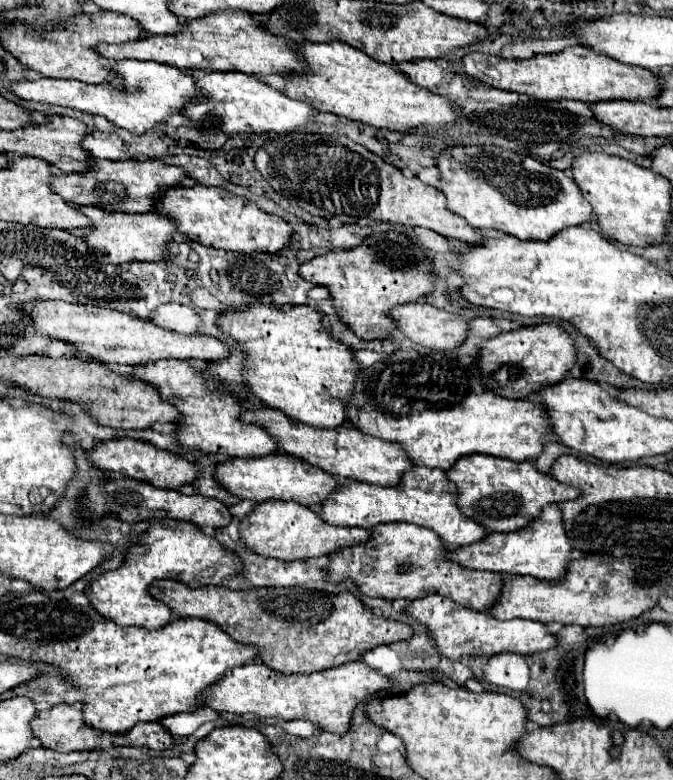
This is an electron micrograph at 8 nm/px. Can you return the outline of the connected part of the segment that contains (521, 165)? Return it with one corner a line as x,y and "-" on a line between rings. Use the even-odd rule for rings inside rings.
452,146
446,148
436,166
442,172
442,192
448,198
448,210
464,216
474,228
494,228
502,230
520,240
550,240
556,232
568,226
580,226
594,220
594,210
588,200
584,200
578,184
568,178
562,170
550,168
536,158
520,156
498,146

